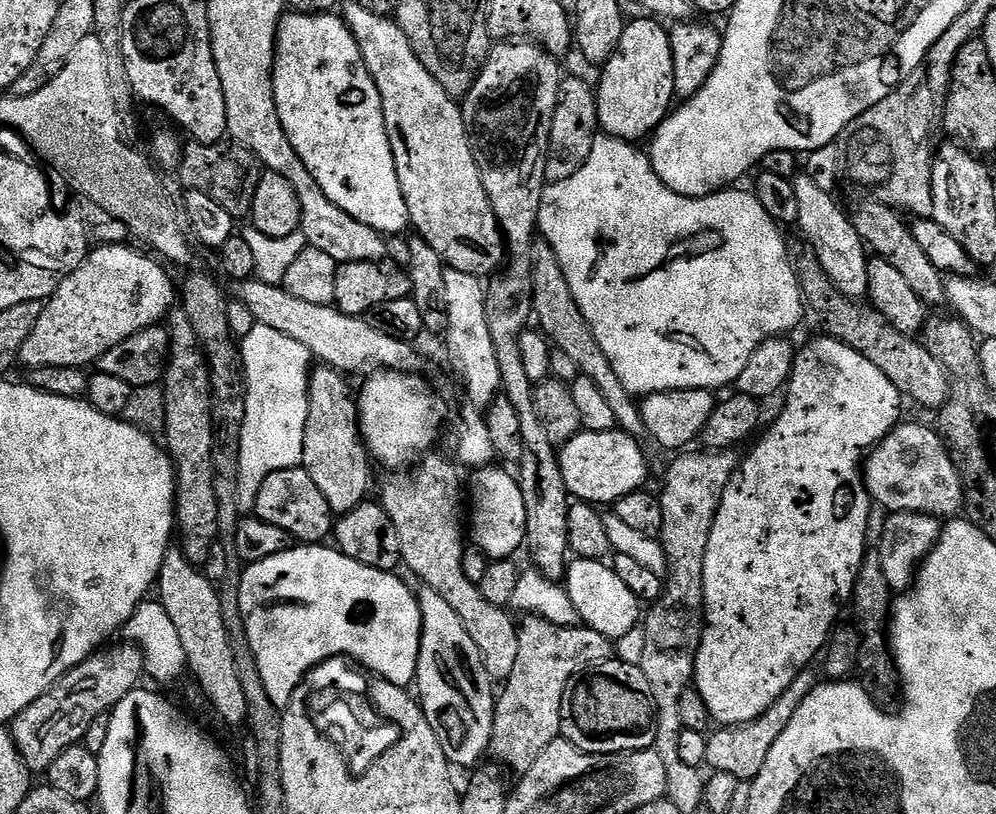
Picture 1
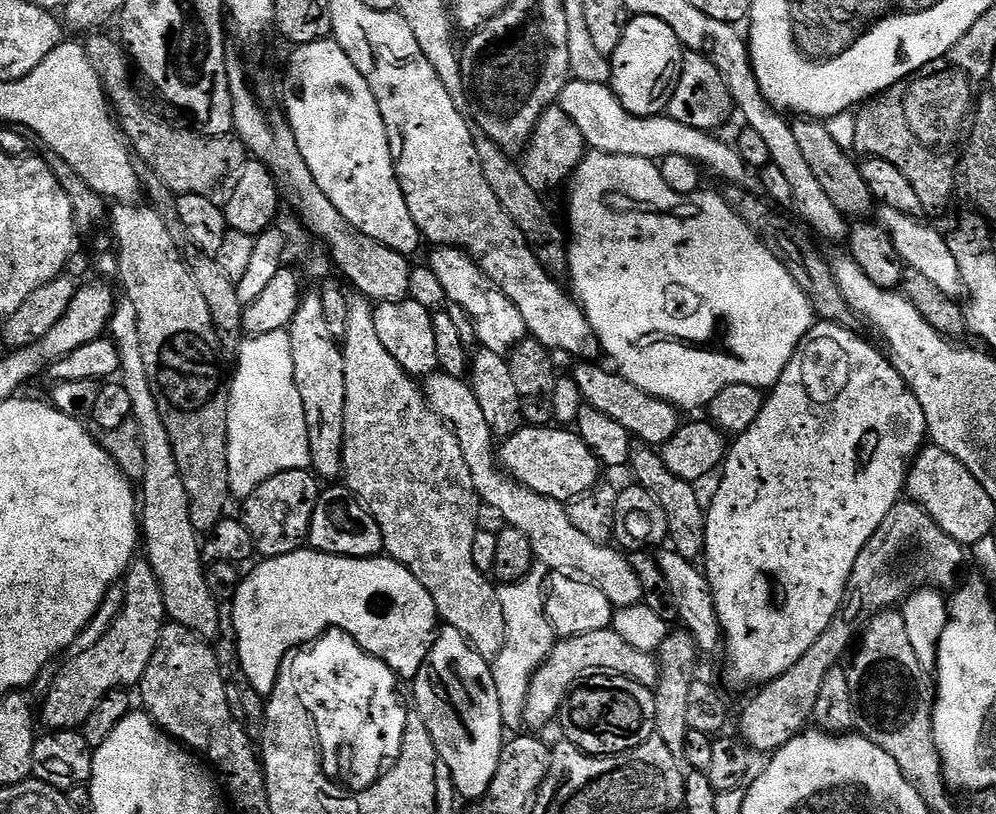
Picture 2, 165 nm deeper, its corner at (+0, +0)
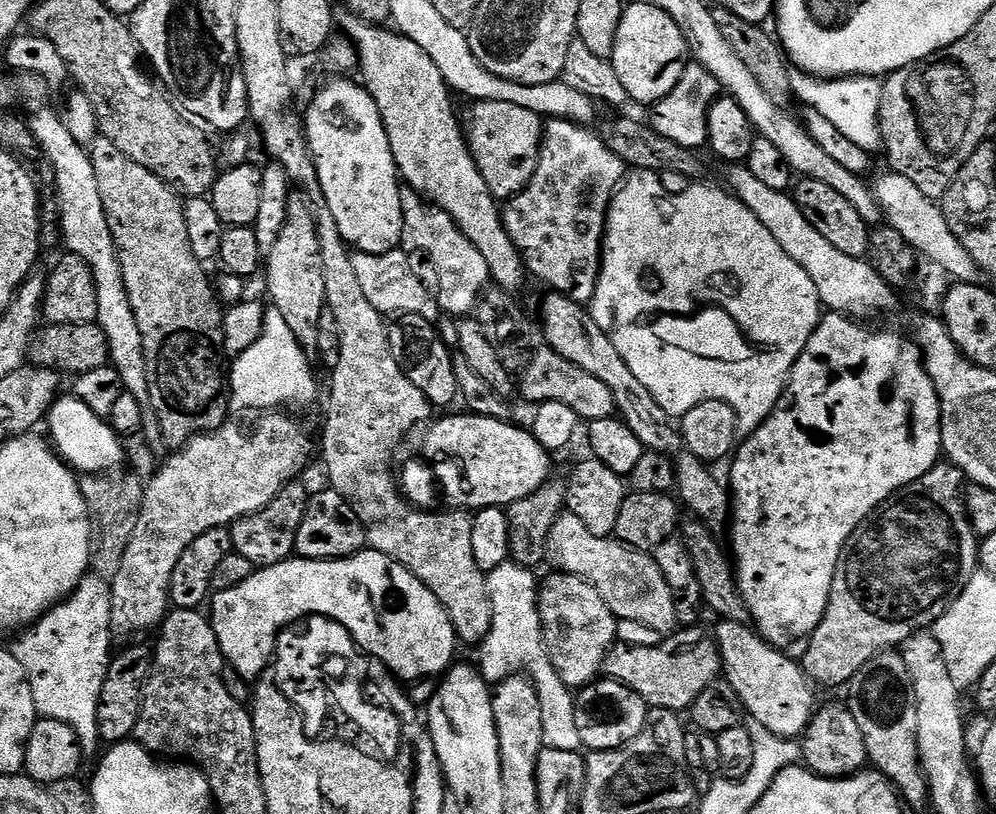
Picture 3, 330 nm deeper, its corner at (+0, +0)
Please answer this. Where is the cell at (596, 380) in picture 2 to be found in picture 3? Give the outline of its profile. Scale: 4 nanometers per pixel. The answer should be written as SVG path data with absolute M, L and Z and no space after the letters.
M547 346L537 347L532 353L532 360L524 367L518 376L518 392L521 392L532 406L545 404L546 402L562 402L578 414L581 421L591 422L598 418L610 418L617 415L616 399L610 394L610 386L594 374L586 374L582 366L574 366L562 354Z

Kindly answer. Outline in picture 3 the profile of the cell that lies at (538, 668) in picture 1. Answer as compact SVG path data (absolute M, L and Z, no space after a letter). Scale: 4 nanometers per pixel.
M688 626L661 640L664 640L661 644L613 644L602 672L605 677L637 692L649 709L661 708L680 714L683 708L684 711L691 709L706 686L721 679L720 652L713 633L709 629L707 632L704 626Z

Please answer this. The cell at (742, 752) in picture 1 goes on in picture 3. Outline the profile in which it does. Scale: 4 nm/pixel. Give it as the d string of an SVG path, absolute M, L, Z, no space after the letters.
M937 462L929 472L922 474L922 478L910 482L904 488L899 488L890 499L882 502L880 507L875 508L856 527L854 534L850 534L850 538L840 555L838 570L834 570L834 582L830 586L830 598L826 606L826 614L822 618L822 622L818 622L818 626L812 631L812 635L808 637L803 645L803 648L805 648L802 667L808 673L808 678L813 685L821 686L820 684L825 684L828 688L836 688L839 684L840 687L846 686L854 678L854 674L858 674L858 670L862 670L862 666L866 666L866 662L870 662L870 658L874 658L880 652L899 649L914 633L931 629L935 625L936 620L942 618L944 611L952 605L953 599L959 596L962 585L970 582L972 573L977 571L978 568L980 544L978 543L976 529L972 527L972 521L968 518L966 500L962 495L965 488L966 477L955 464L951 462Z

